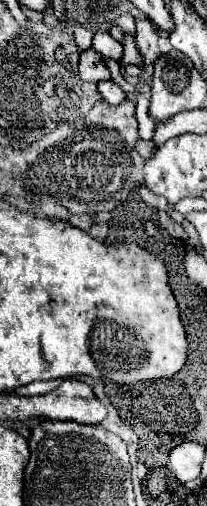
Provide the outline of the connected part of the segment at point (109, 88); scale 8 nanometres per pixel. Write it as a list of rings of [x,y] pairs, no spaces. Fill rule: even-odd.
[[[104,80],[104,82],[100,82],[100,84],[98,84],[98,90],[100,90],[102,98],[104,98],[108,104],[112,104],[112,106],[120,104],[120,102],[126,98],[124,90],[122,90],[114,80]]]

